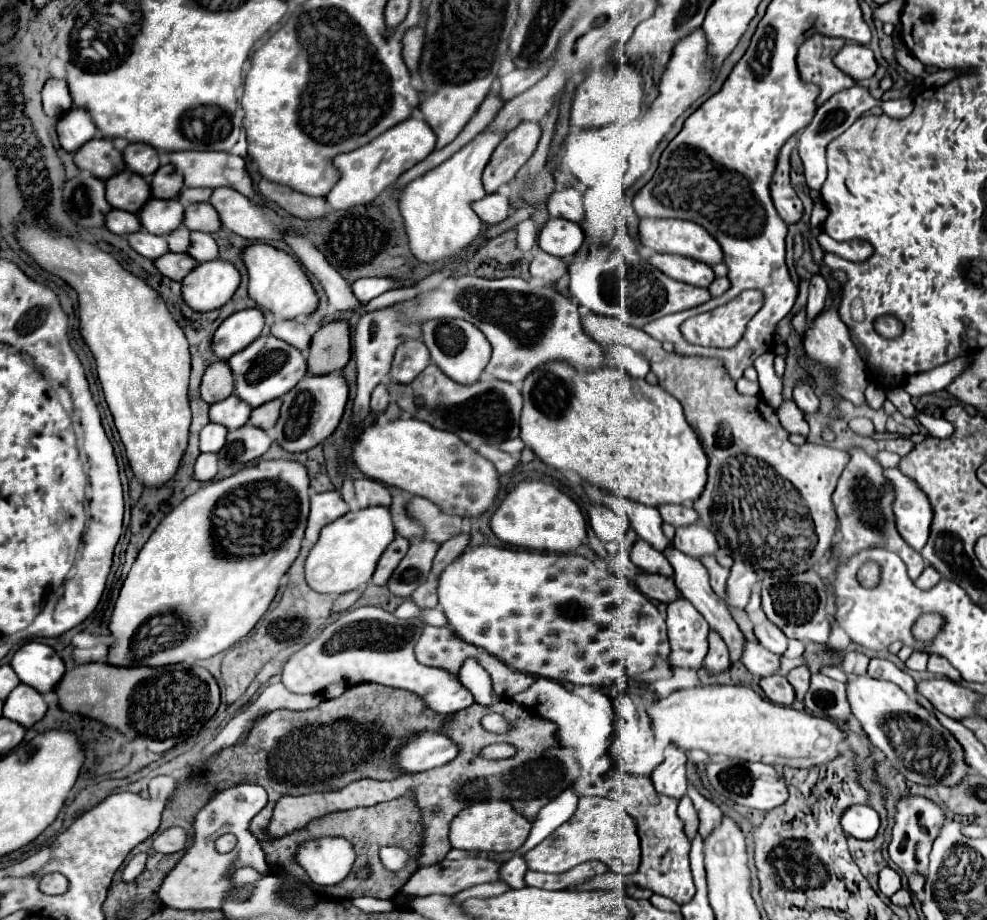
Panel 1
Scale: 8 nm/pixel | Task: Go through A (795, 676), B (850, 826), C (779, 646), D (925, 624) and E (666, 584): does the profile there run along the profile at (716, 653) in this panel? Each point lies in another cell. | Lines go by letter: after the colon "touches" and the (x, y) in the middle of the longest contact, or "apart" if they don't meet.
A: apart
B: apart
C: apart
D: apart
E: apart

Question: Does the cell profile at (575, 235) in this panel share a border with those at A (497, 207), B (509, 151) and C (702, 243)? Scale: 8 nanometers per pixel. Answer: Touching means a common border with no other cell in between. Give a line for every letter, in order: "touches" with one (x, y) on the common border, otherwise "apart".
A: apart
B: apart
C: apart

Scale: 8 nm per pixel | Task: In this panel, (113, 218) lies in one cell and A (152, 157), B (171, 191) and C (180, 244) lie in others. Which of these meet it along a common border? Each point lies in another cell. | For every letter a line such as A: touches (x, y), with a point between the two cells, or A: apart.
A: apart
B: apart
C: apart

